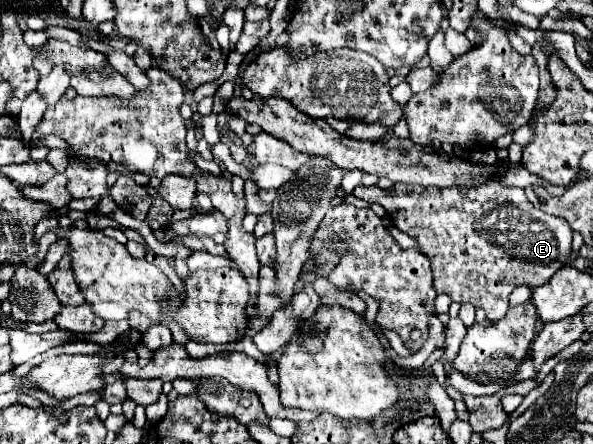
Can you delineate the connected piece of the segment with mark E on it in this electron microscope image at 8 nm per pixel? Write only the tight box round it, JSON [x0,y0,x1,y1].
[354,181,572,321]

